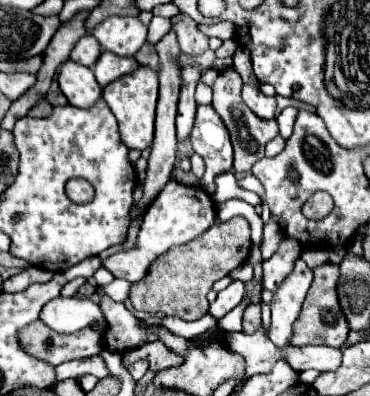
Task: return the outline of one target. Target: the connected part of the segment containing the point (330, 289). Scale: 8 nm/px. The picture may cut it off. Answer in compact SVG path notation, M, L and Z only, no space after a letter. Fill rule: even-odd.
M323 263L313 269L313 283L307 291L305 303L301 307L301 313L293 327L291 345L329 345L329 347L341 347L347 339L349 325L345 321L345 315L337 301L337 279L339 279L339 265Z

